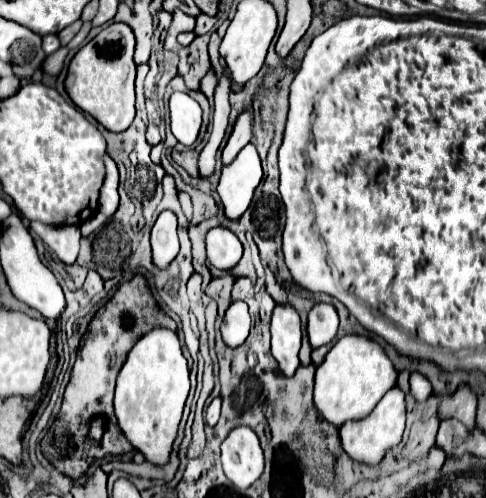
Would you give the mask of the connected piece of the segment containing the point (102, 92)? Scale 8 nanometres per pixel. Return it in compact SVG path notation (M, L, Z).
M112 22L108 28L104 28L94 40L90 40L86 46L80 48L80 52L72 58L68 76L64 82L64 88L70 96L70 100L90 114L94 120L98 120L106 130L110 132L124 132L132 120L134 120L134 78L136 78L136 64L132 60L134 54L134 34L128 24Z

